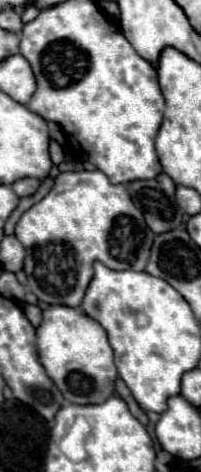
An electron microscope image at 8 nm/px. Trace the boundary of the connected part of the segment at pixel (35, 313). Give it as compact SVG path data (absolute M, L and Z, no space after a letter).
M21 304L21 308L23 308L23 314L27 316L27 320L33 324L33 326L39 326L39 322L41 322L41 308L39 306L33 306L33 304Z

